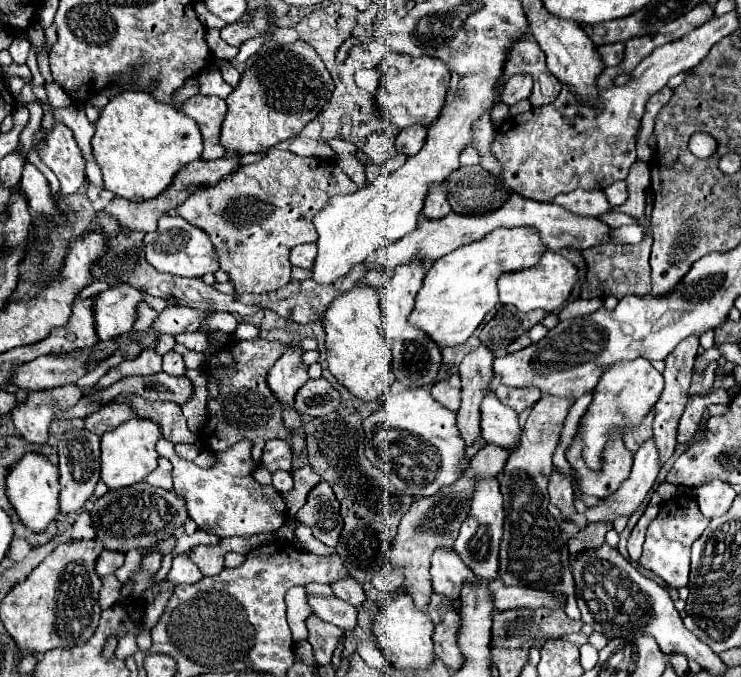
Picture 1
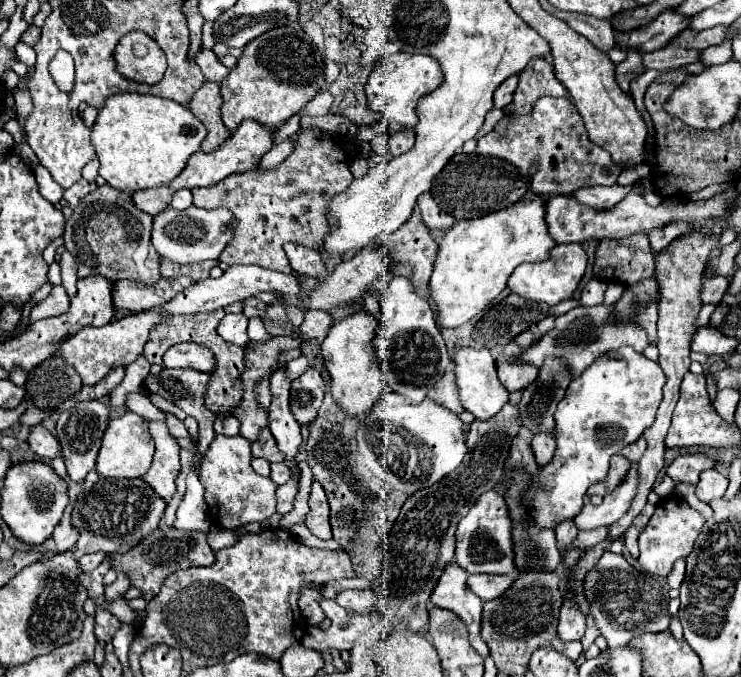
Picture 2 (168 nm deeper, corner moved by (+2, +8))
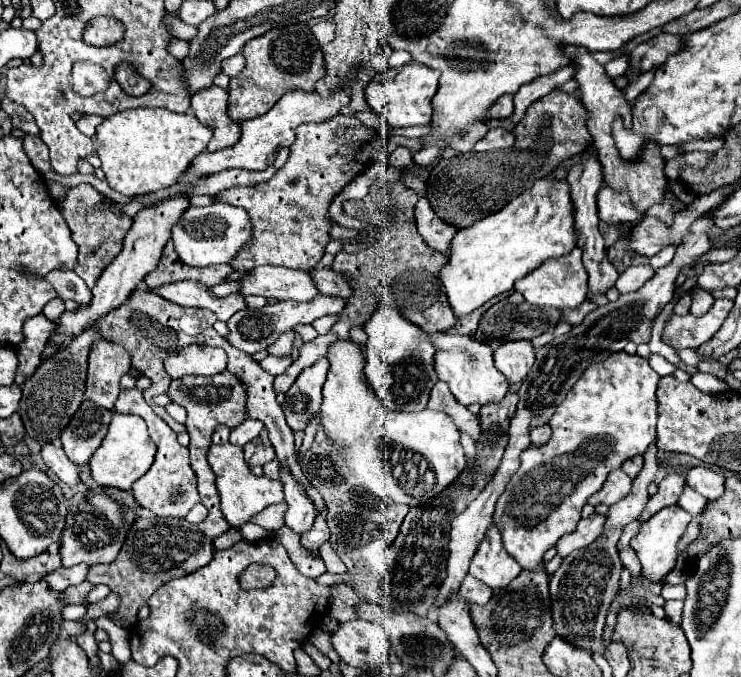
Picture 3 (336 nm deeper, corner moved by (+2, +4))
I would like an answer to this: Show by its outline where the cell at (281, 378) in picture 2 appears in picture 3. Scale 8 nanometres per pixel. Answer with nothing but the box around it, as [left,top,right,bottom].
[282,471,316,535]

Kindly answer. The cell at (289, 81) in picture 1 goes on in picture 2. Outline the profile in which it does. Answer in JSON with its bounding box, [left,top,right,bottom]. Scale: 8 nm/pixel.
[220,25,324,131]

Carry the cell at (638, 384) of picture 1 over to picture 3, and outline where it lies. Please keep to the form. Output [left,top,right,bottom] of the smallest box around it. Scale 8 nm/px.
[494,351,660,569]

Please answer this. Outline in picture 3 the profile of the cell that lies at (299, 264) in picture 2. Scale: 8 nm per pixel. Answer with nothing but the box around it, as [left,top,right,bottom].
[310,269,352,299]

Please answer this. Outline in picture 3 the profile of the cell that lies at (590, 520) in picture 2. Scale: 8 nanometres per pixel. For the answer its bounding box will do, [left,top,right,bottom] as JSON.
[556,513,606,557]

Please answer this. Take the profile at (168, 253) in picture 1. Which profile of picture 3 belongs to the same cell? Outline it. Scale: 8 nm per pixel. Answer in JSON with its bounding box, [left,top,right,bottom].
[172,201,252,267]

